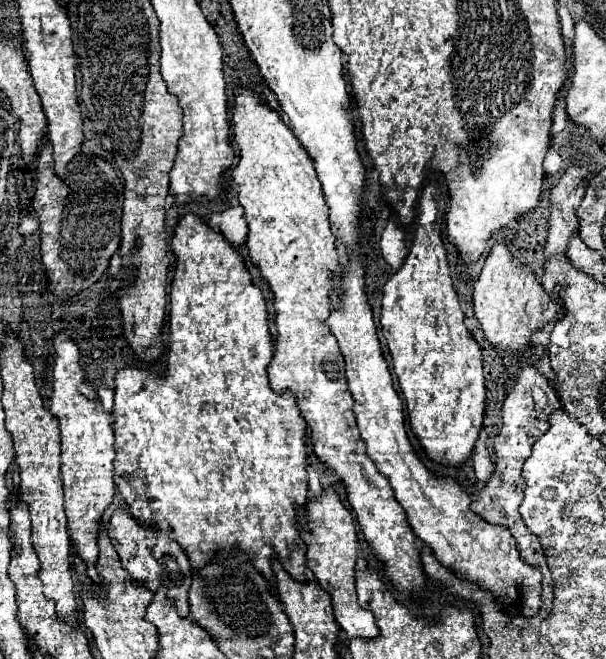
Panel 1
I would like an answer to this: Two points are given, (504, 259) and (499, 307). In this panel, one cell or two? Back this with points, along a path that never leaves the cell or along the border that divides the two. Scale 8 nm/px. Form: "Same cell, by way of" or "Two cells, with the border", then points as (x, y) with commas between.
Same cell, by way of (501, 283)

